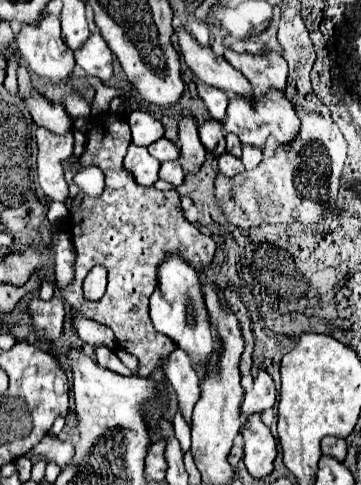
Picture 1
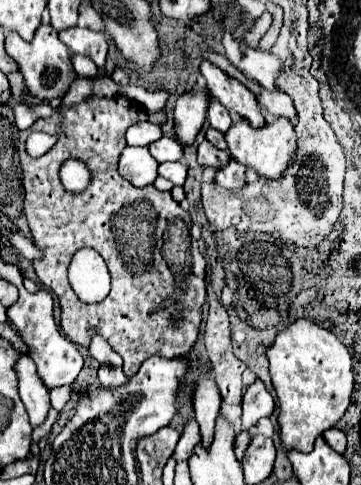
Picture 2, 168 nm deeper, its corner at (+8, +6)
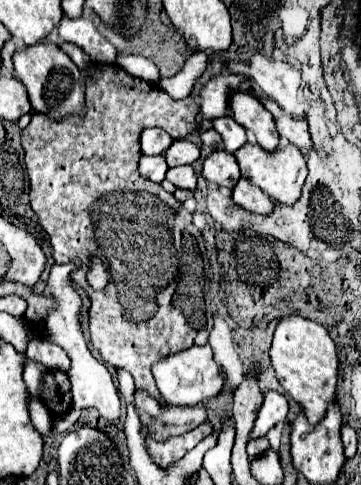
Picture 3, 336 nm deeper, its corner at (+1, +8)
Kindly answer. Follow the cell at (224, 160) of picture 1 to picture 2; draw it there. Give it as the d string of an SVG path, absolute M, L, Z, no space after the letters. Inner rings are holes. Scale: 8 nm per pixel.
M234 158L228 160L228 166L224 166L224 170L216 170L216 182L224 188L230 188L230 190L236 190L236 188L242 188L244 182L246 182L246 176L244 176L244 166L240 166L240 162L236 162Z

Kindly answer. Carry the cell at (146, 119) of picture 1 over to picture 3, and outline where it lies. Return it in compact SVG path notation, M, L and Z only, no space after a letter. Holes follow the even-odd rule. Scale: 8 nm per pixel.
M145 128L141 134L141 150L147 156L165 154L165 150L173 144L173 138L161 128Z

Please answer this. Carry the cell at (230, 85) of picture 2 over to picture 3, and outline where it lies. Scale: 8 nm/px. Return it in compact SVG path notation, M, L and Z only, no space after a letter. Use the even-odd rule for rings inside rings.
M235 92L235 96L231 98L231 110L233 110L233 120L253 134L257 146L261 146L267 152L277 150L279 134L275 128L275 120L271 120L271 114L253 94Z

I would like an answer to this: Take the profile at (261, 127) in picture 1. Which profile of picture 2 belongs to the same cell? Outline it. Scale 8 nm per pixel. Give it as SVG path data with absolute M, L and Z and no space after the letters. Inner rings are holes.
M240 118L230 126L226 134L226 142L232 158L236 158L244 166L252 166L258 174L268 178L282 176L282 172L288 168L296 152L296 132L294 132L294 124L288 122L288 118L266 120L262 128L252 128L248 126L248 122Z

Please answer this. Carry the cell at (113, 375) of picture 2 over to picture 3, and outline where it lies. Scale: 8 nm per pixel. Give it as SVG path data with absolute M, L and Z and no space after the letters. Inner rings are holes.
M135 392L135 408L155 440L185 434L207 420L203 404L197 404L195 408L163 408L147 392Z

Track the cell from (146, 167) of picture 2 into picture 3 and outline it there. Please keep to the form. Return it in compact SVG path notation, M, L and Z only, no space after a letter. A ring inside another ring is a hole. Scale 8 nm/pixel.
M141 156L141 160L139 160L139 172L157 184L161 184L165 180L167 168L169 166L165 162L165 156Z

